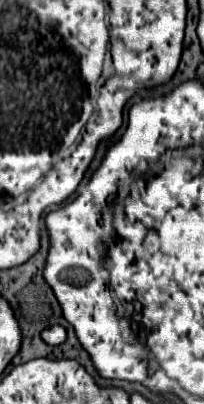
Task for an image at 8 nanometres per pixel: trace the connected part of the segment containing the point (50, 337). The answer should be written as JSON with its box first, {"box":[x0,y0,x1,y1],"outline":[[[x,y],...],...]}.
{"box":[42,326,66,346],"outline":[[[52,326],[52,328],[46,328],[42,332],[42,340],[50,346],[56,346],[56,344],[62,344],[66,340],[66,328],[64,326]]]}

